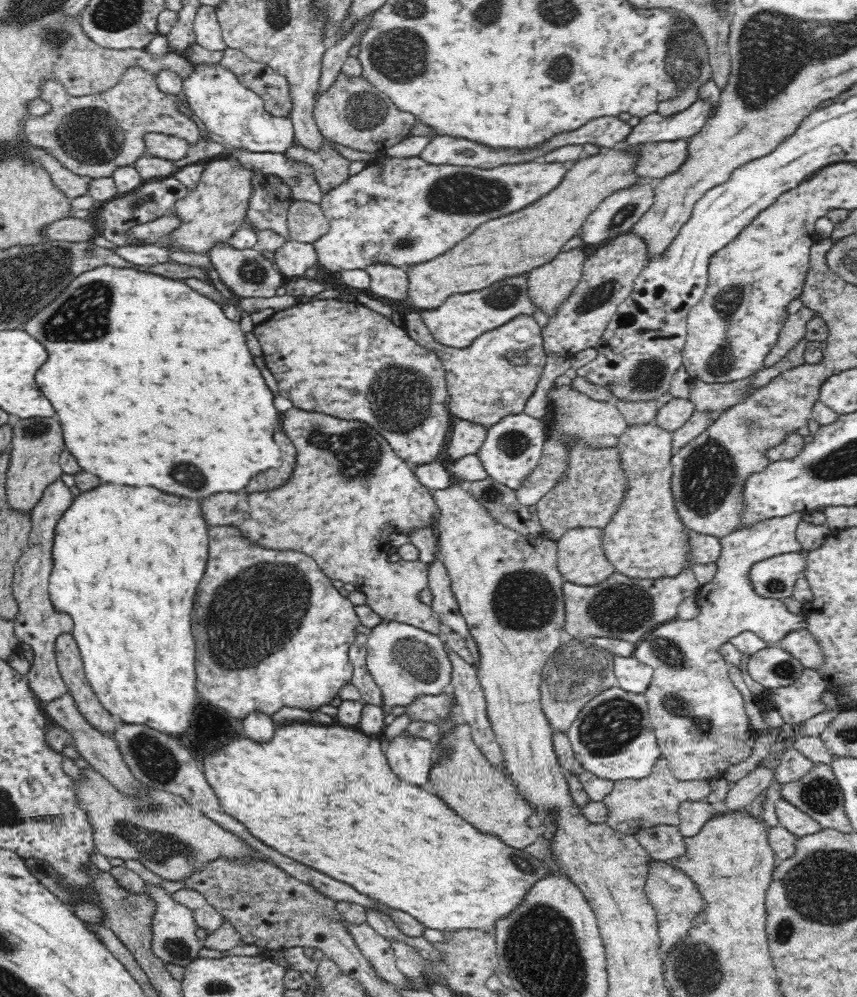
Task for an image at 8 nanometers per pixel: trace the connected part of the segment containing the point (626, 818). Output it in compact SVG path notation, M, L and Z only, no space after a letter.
M664 760L658 762L656 770L646 778L617 780L613 783L612 792L602 800L608 809L605 823L624 835L635 835L640 829L658 824L677 827L680 824L679 806L686 802L706 800L714 788L706 779L678 780Z

